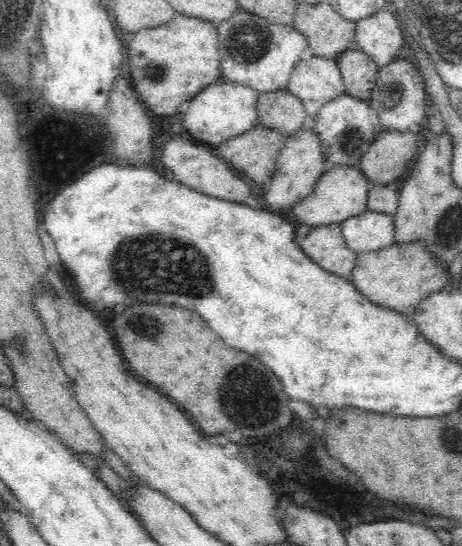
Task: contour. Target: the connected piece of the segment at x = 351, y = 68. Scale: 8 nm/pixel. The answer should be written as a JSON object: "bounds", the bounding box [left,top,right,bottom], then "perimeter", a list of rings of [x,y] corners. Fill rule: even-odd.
{"bounds":[335,46,379,101],"perimeter":[[[356,46],[344,50],[335,61],[343,77],[344,94],[367,101],[375,86],[379,66]]]}

